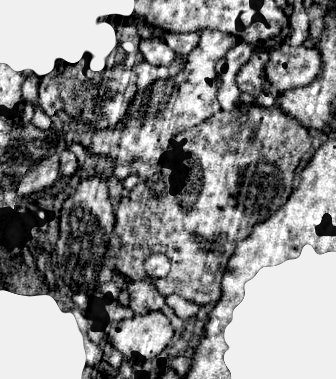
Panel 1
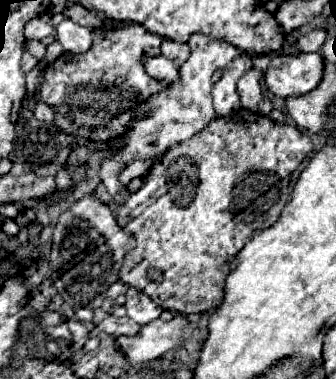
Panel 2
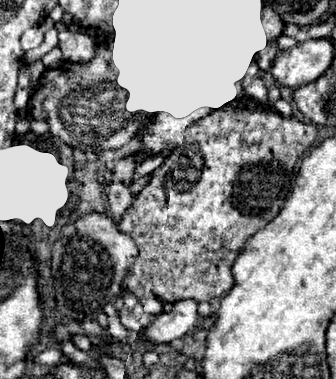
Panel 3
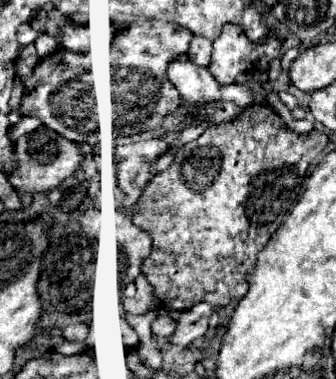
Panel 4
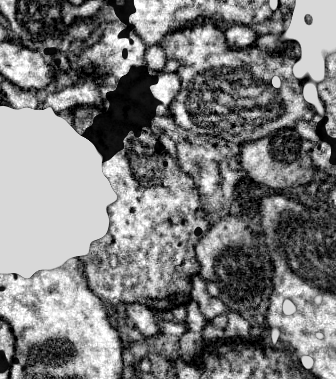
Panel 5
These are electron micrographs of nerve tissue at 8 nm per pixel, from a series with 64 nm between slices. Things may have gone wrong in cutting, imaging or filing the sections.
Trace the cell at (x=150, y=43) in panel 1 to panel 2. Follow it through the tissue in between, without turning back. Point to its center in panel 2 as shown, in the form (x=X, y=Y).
(x=160, y=68)

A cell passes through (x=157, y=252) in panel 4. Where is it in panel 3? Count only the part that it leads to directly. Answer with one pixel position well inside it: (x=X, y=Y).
(x=214, y=184)

